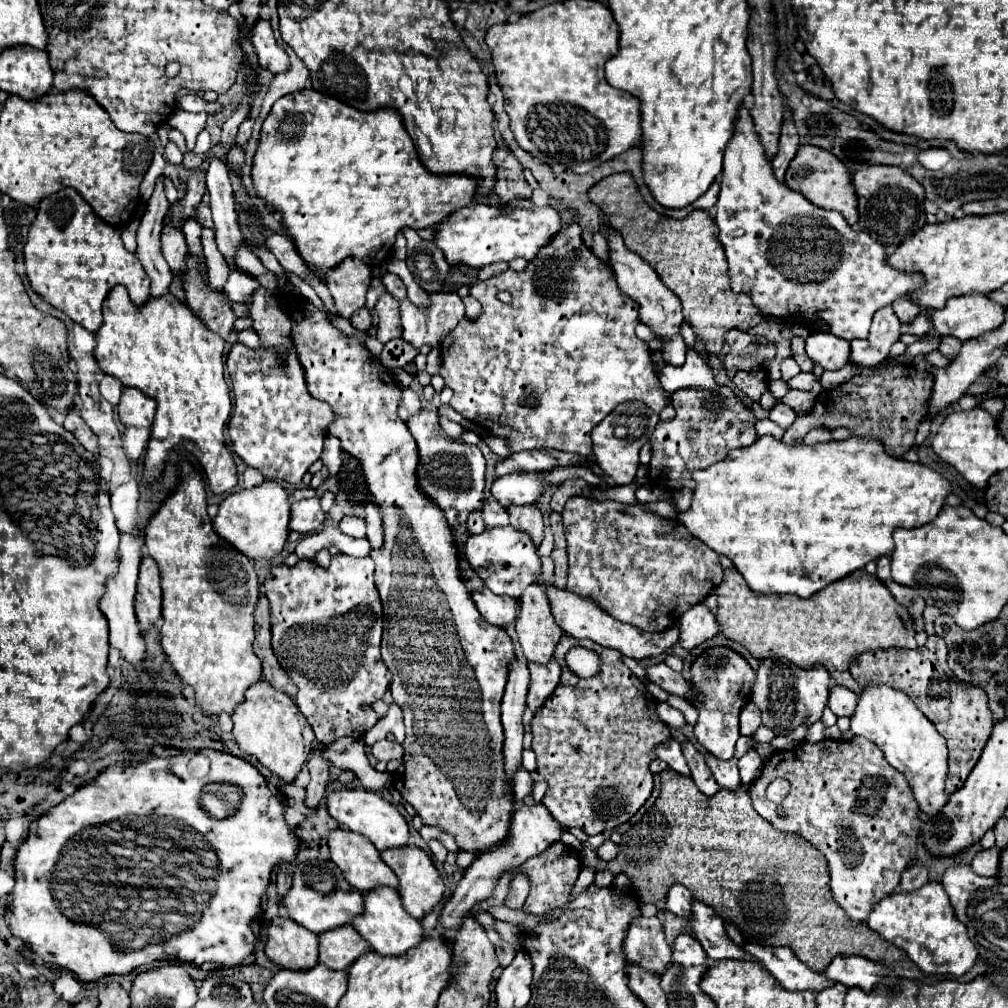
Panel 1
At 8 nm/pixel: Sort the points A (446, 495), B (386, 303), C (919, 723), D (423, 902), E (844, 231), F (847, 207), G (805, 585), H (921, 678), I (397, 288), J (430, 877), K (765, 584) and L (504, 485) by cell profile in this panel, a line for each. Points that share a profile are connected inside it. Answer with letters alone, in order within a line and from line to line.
A
B
C
D J
E
F
G K
H
I
L

